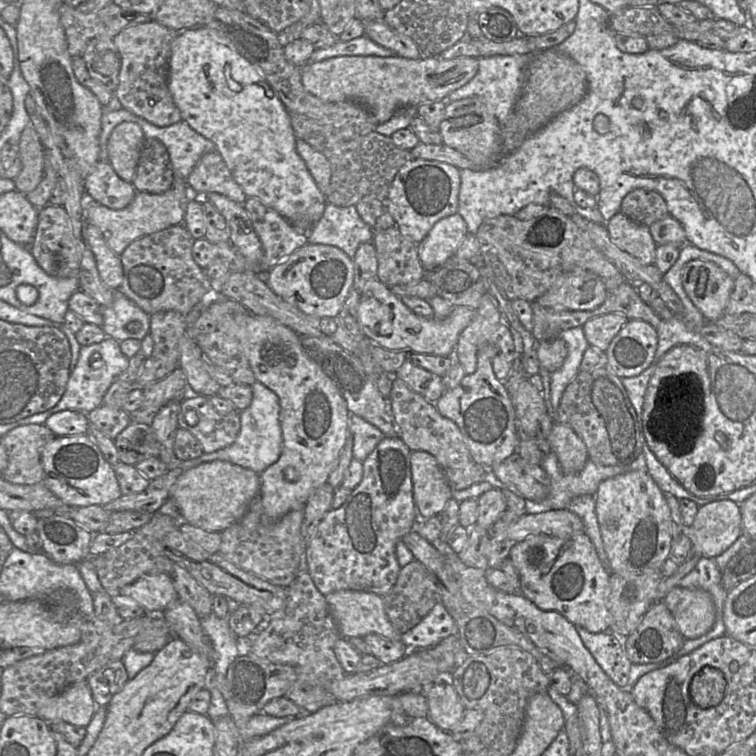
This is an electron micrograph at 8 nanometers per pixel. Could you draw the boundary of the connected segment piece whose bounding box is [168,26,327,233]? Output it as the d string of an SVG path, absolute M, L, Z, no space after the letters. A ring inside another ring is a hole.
M204 26L179 31L170 48L168 88L182 121L214 143L246 198L259 200L301 232L308 233L318 223L327 205L326 197L297 153L290 120L293 112L285 108L262 74L224 36Z

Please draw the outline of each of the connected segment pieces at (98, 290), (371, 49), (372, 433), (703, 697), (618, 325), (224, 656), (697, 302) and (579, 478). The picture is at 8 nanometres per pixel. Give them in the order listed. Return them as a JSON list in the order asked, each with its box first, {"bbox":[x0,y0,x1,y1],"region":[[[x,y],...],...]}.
[{"bbox":[79,247,117,307],"region":[[[86,247],[79,272],[80,291],[92,297],[100,307],[110,307],[117,289],[108,287],[101,279],[93,252]]]},{"bbox":[307,35,396,64],"region":[[[365,35],[349,41],[338,41],[333,46],[315,49],[309,57],[307,64],[320,62],[338,56],[377,56],[393,57],[396,56],[392,50],[382,47]]]},{"bbox":[348,414,386,461],"region":[[[350,414],[348,429],[353,438],[353,459],[363,461],[386,436],[367,420]]]},{"bbox":[690,667,726,709],"region":[[[704,667],[691,680],[690,697],[693,703],[708,709],[717,706],[724,698],[726,680],[719,670]]]},{"bbox":[582,312,628,352],"region":[[[612,312],[588,320],[582,329],[589,345],[605,352],[627,322],[628,318],[625,315]]]},{"bbox":[201,614,250,675],"region":[[[215,614],[202,618],[201,626],[213,647],[212,669],[225,675],[229,665],[240,655],[250,653],[244,645],[247,639],[237,639],[230,630],[227,619],[220,619]]]},{"bbox":[681,260,735,322],"region":[[[691,260],[683,267],[681,280],[689,299],[707,322],[715,322],[725,314],[735,280],[719,266]]]},{"bbox":[531,451,626,511],"region":[[[553,451],[546,455],[542,467],[549,478],[549,491],[542,501],[531,503],[535,511],[567,509],[574,498],[585,494],[595,495],[602,481],[626,473],[624,468],[603,466],[590,458],[580,472],[565,473]]]}]

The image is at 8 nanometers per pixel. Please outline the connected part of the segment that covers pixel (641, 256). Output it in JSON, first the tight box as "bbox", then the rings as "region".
{"bbox":[605,212,656,264],"region":[[[621,212],[605,223],[609,236],[620,249],[644,264],[655,264],[656,247],[648,226],[639,224]]]}

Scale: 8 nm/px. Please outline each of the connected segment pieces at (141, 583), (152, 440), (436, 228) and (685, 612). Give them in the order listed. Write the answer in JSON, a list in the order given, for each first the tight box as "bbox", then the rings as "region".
[{"bbox":[120,573,179,613],"region":[[[166,573],[147,575],[120,589],[120,594],[136,601],[148,613],[162,613],[179,597]]]},{"bbox":[116,423,160,465],"region":[[[130,423],[116,438],[119,461],[129,465],[159,457],[160,445],[150,423]]]},{"bbox":[419,213,468,270],"region":[[[459,213],[437,221],[427,236],[419,242],[419,259],[426,270],[445,264],[468,234],[466,222]]]},{"bbox":[662,587,716,639],"region":[[[676,587],[662,601],[685,639],[696,639],[714,626],[716,609],[709,593],[698,588]]]}]

